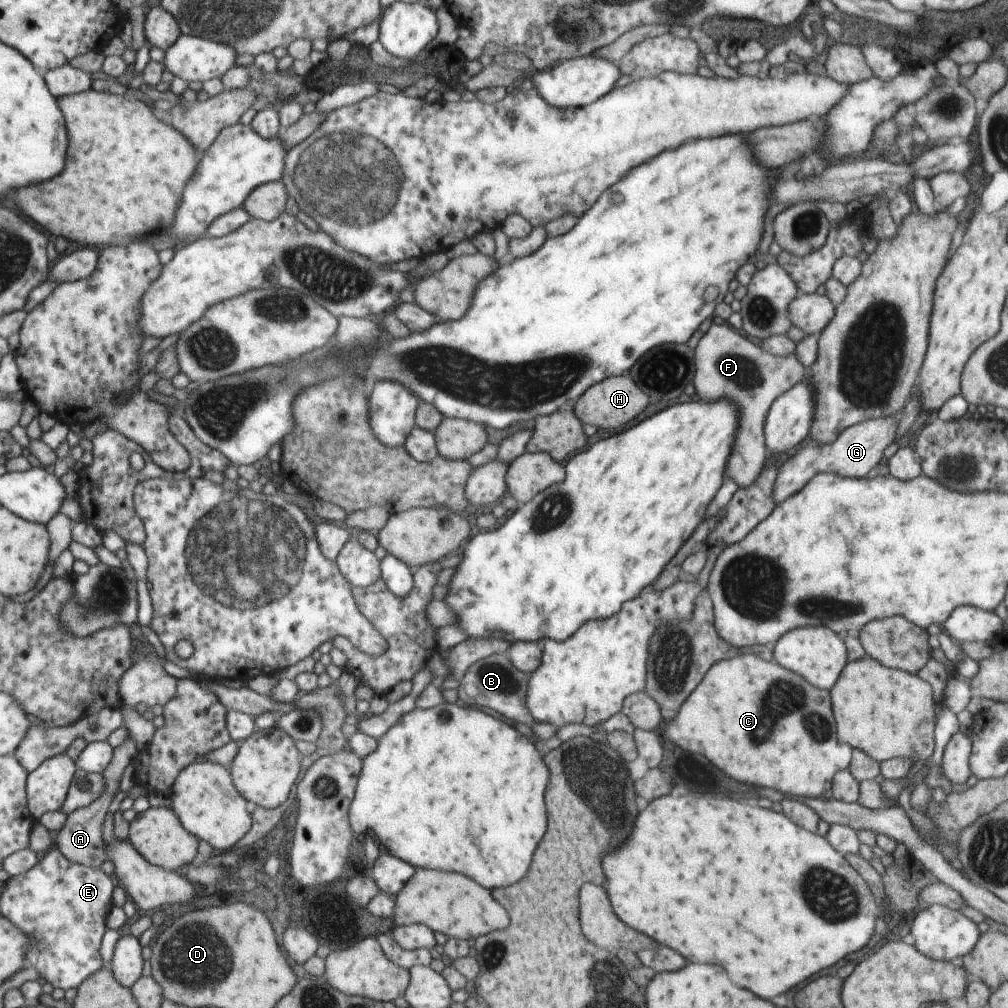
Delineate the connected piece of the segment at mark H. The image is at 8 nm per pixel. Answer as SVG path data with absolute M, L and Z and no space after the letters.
M624 374L605 378L588 387L576 403L575 415L582 424L592 424L602 430L616 430L628 424L630 420L638 418L640 412L646 410L646 406L648 406L648 396L634 384L630 375Z

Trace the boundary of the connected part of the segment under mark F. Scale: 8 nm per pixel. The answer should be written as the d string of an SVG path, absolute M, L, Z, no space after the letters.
M730 324L710 325L696 345L696 378L694 390L700 400L716 402L729 399L737 407L735 445L728 458L726 475L740 487L747 487L760 474L766 462L767 446L764 425L770 405L789 388L806 376L806 369L796 359L796 354L781 357L766 352L738 332Z

